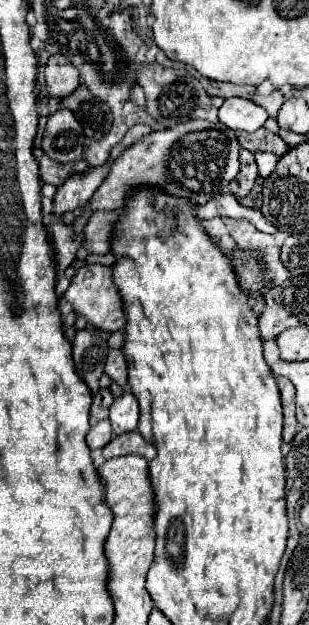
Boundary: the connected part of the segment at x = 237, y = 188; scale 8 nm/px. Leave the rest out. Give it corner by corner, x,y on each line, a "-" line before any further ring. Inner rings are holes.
241,148
241,170
237,174
237,178
233,178
229,190
235,198
243,198
251,192
253,184
257,180
257,164
255,164
255,158
249,150
243,150

